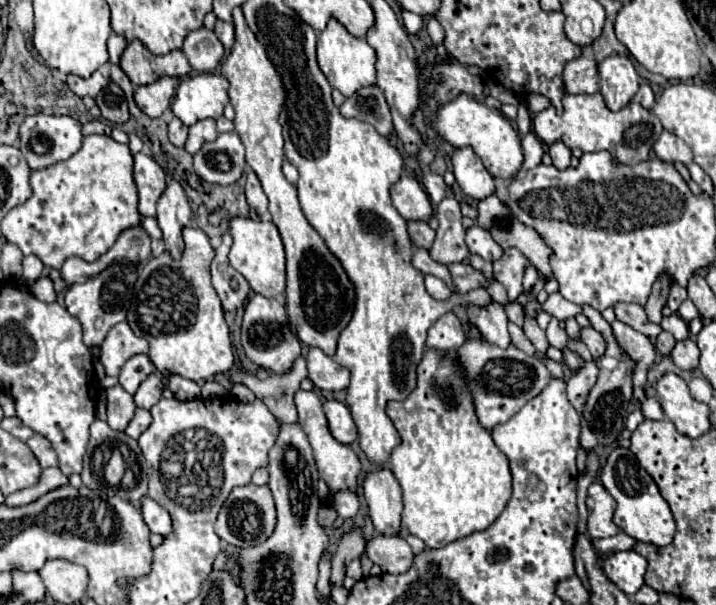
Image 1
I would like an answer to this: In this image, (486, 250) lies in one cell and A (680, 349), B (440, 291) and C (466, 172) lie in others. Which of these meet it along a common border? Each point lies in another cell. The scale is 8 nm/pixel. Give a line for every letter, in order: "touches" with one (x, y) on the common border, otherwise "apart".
A: apart
B: apart
C: apart

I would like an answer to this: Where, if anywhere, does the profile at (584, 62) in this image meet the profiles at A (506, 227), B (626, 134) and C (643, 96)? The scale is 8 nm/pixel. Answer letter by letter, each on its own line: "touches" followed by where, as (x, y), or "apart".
A: apart
B: touches (582, 93)
C: apart

